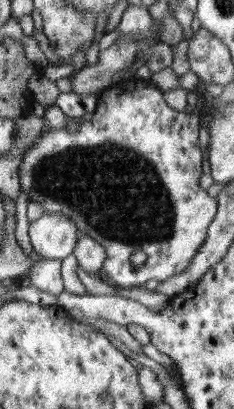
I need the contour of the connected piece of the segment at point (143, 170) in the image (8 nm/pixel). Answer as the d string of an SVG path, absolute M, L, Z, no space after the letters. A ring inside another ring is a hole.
M129 78L129 80L119 80L113 82L107 90L101 90L101 94L97 96L97 108L91 116L91 120L77 124L75 130L67 130L67 128L59 128L59 130L51 130L47 134L41 134L39 138L35 138L25 150L23 150L23 158L19 164L19 184L23 188L23 192L27 194L29 202L37 202L43 206L45 214L63 214L67 216L79 230L79 234L93 238L97 244L101 244L101 248L105 250L105 262L103 262L103 272L107 274L107 278L111 278L115 282L117 288L137 288L137 286L145 286L145 282L155 280L159 284L163 284L165 280L169 280L171 276L177 276L181 272L185 272L185 268L189 266L189 262L193 260L193 256L197 254L197 250L201 248L201 244L207 238L207 228L213 222L215 214L217 214L217 198L209 198L205 194L205 190L199 188L199 178L201 178L201 162L203 162L203 152L199 150L199 140L197 140L197 130L201 128L201 120L199 116L195 116L193 112L175 112L171 110L163 98L161 98L161 90L151 82L151 80L139 80L139 78ZM135 250L141 250L147 254L147 262L141 268L133 268L129 264L131 254Z

